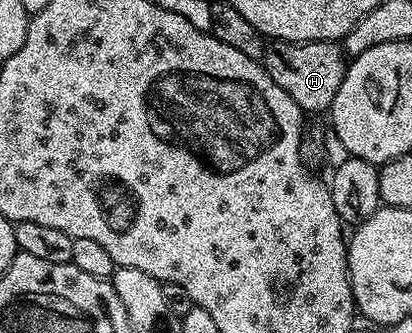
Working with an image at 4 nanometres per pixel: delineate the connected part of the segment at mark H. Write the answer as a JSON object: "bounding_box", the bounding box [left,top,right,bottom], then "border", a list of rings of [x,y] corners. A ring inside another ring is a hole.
{"bounding_box":[261,40,349,114],"border":[[[271,40],[261,63],[269,78],[273,78],[273,82],[277,82],[304,113],[311,114],[326,113],[330,109],[333,98],[337,98],[337,90],[341,90],[349,60],[342,47],[333,40]]]}

